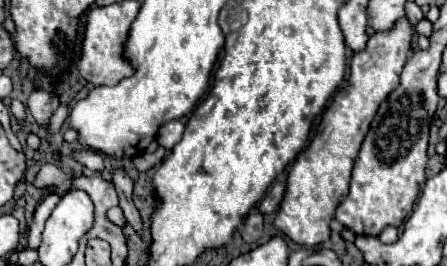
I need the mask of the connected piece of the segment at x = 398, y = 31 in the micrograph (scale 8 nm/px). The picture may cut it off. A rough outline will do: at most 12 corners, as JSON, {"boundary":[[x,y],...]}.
{"boundary":[[411,26],[369,36],[289,170],[275,228],[315,248],[349,192]]}

